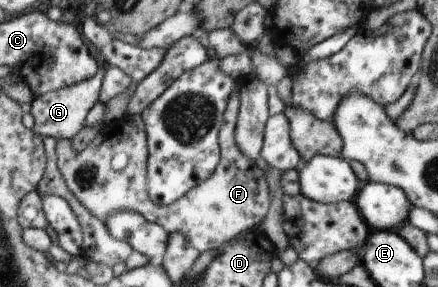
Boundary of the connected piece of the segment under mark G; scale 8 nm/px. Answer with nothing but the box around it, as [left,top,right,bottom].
[30,70,104,141]

